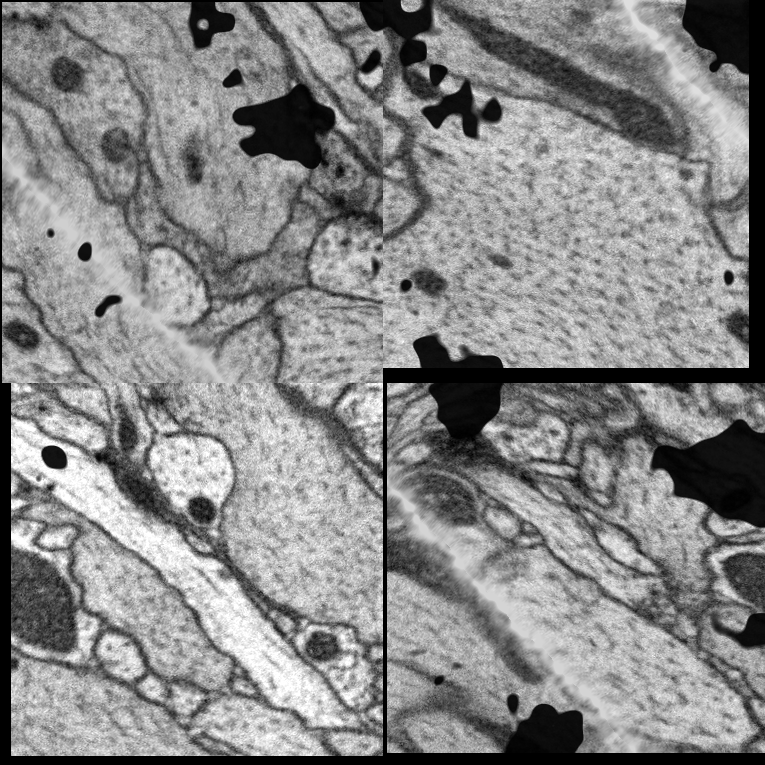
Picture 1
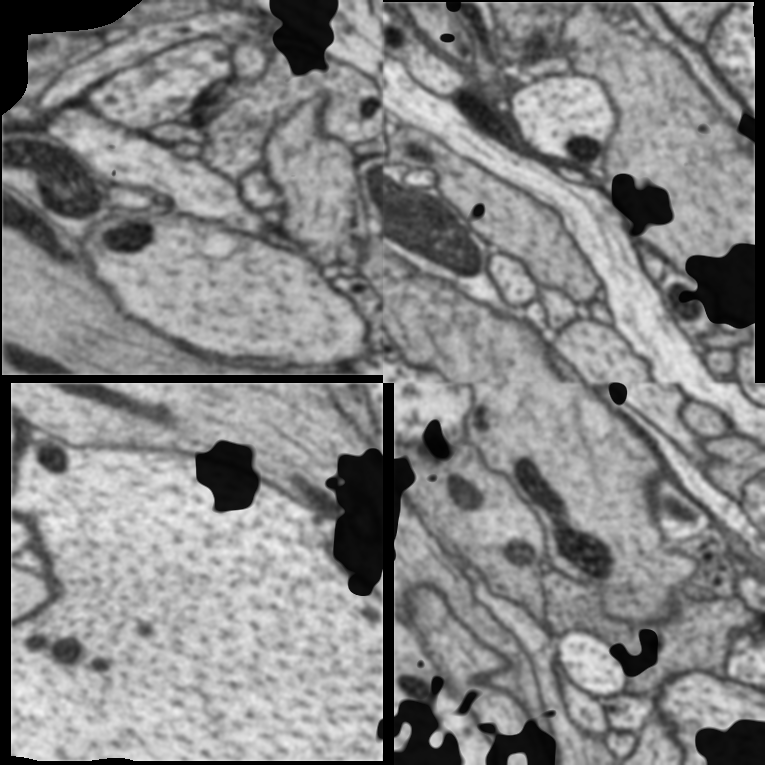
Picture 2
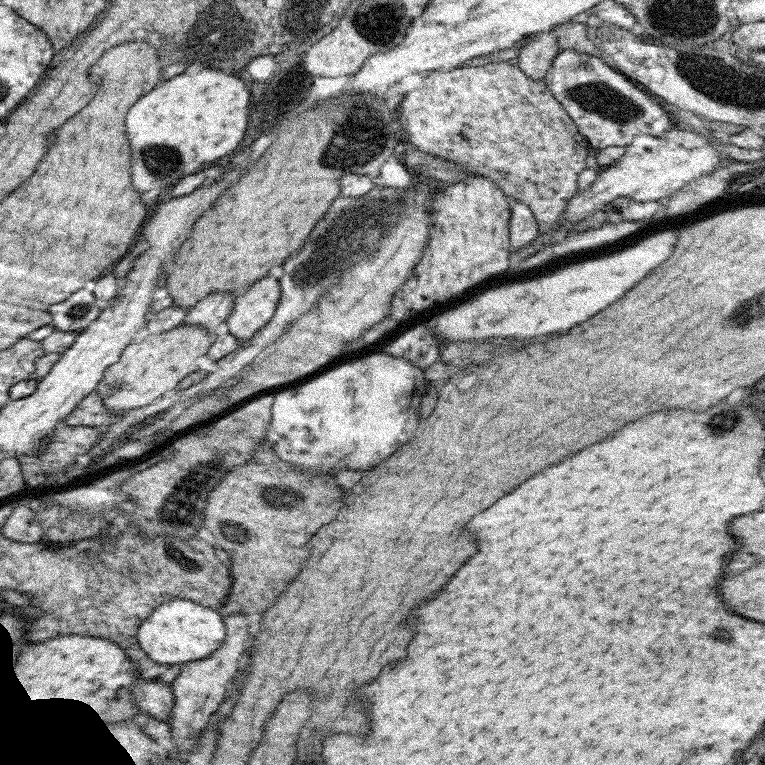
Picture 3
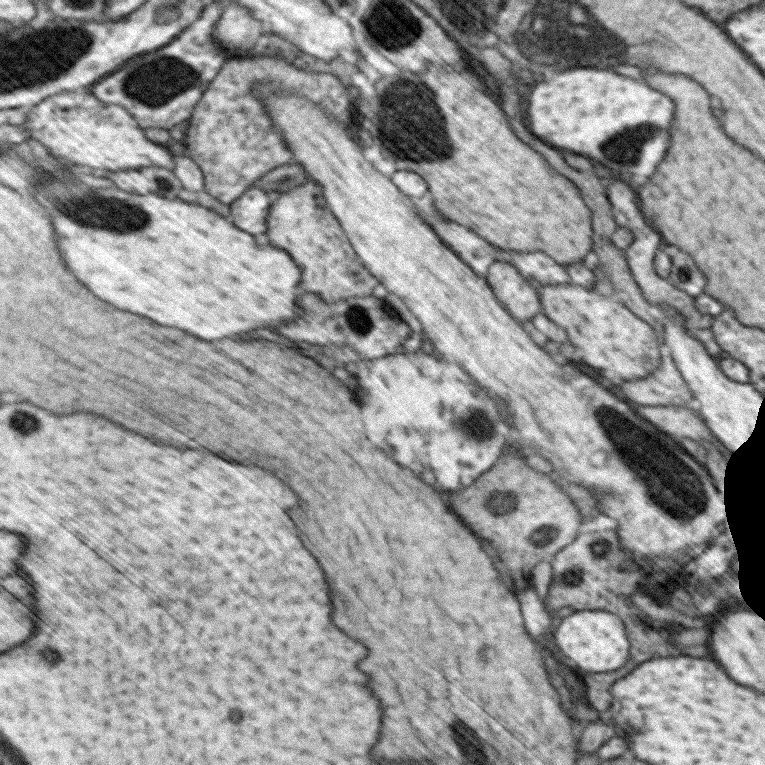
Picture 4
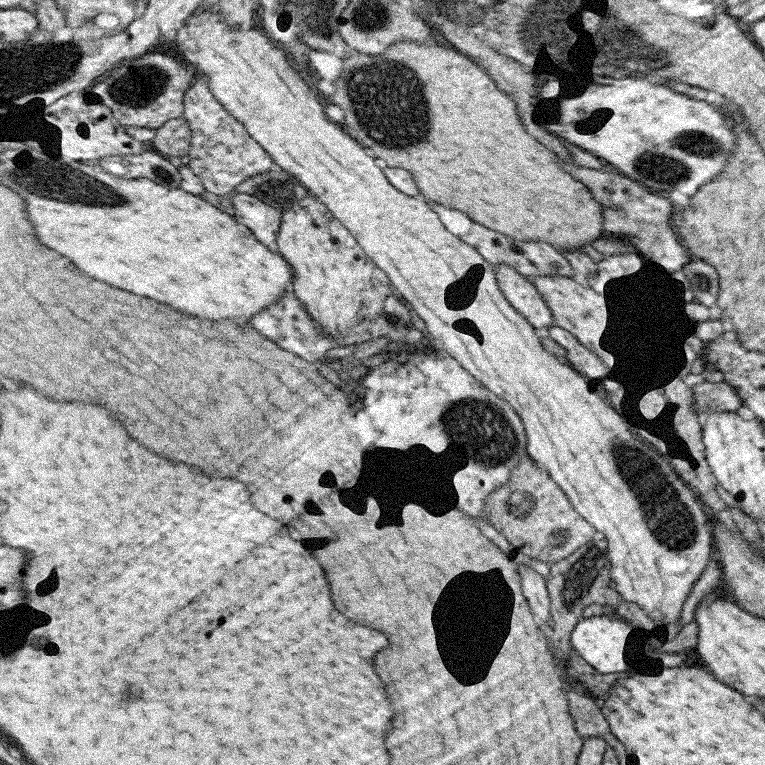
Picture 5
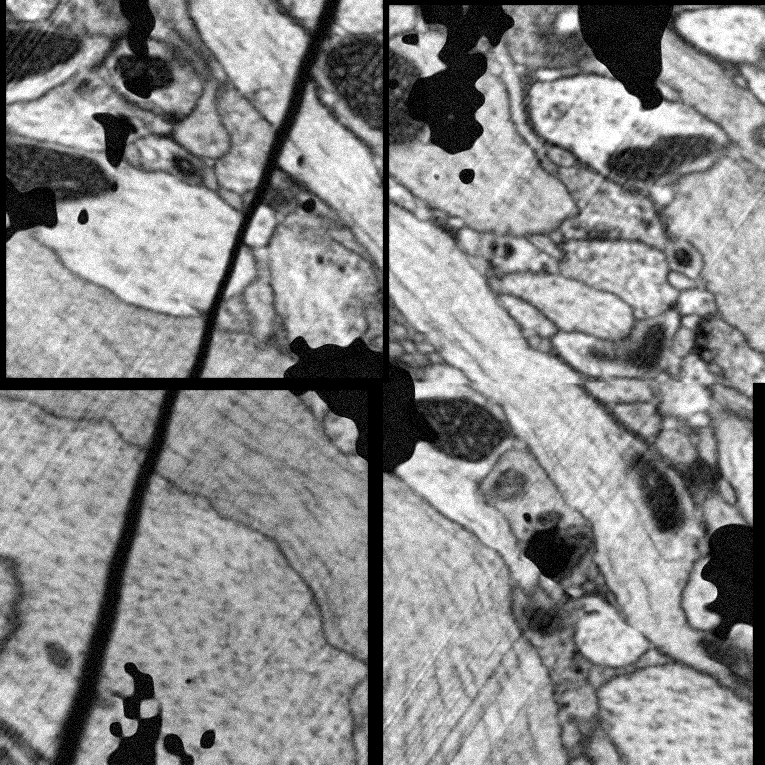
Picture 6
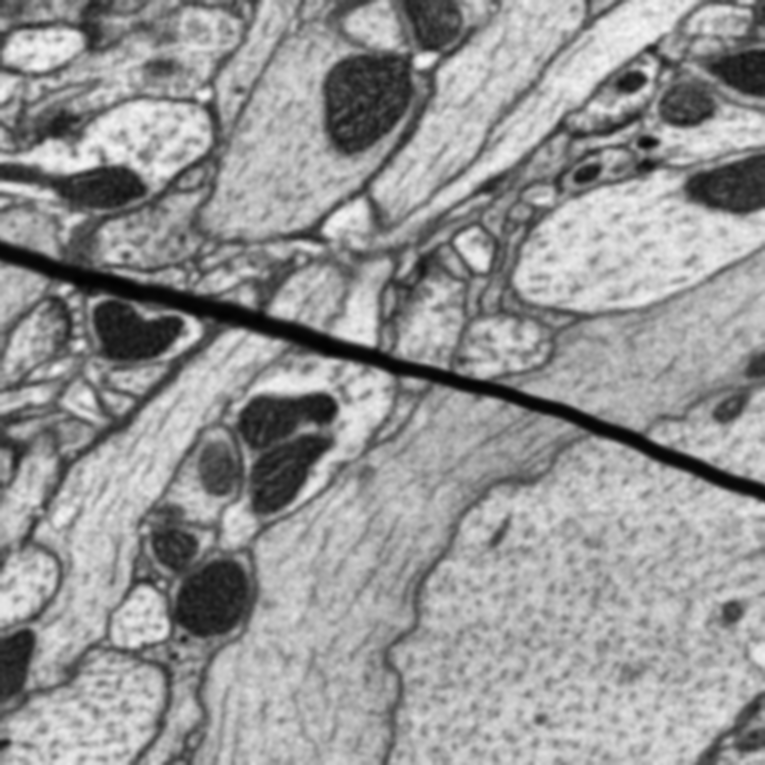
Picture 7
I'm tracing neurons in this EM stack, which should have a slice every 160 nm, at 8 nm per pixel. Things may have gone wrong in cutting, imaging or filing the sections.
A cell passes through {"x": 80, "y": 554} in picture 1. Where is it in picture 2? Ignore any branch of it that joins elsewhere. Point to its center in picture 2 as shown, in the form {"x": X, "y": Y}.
{"x": 507, "y": 217}

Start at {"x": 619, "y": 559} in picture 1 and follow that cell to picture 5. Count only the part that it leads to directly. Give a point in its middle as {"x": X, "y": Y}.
{"x": 265, "y": 221}

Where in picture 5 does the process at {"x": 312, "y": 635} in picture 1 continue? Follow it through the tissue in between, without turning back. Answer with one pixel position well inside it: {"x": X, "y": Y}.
{"x": 702, "y": 278}

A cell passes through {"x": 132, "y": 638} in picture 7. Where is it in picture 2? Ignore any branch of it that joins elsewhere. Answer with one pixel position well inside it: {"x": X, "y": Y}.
{"x": 595, "y": 666}

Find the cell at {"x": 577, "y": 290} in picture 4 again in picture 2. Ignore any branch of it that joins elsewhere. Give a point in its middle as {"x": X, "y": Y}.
{"x": 606, "y": 361}

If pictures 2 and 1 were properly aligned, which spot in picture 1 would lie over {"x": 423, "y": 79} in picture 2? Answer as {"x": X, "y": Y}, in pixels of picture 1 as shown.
{"x": 62, "y": 434}

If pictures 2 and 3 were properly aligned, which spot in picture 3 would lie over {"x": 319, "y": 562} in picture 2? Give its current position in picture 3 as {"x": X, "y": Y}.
{"x": 473, "y": 565}

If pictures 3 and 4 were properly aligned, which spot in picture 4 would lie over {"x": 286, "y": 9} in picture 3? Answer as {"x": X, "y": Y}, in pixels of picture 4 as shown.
{"x": 486, "y": 15}

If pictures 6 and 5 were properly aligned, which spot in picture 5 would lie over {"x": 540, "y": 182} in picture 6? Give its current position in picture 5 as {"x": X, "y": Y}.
{"x": 558, "y": 179}

